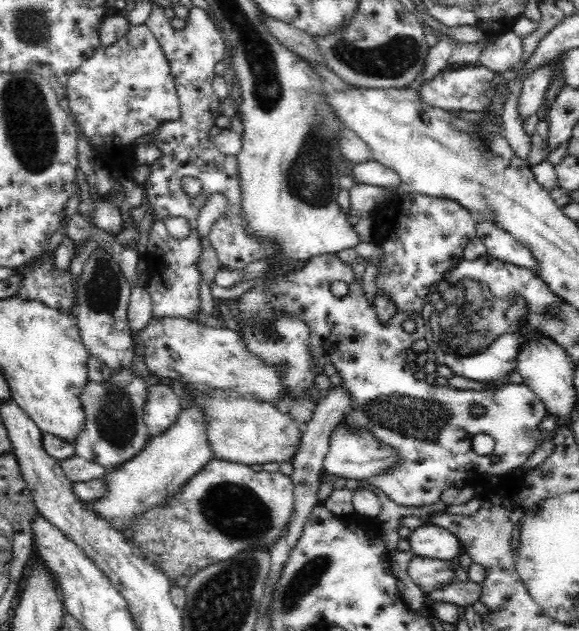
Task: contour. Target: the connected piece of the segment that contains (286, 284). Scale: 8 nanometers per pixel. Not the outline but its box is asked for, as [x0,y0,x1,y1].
[239,254,548,506]

